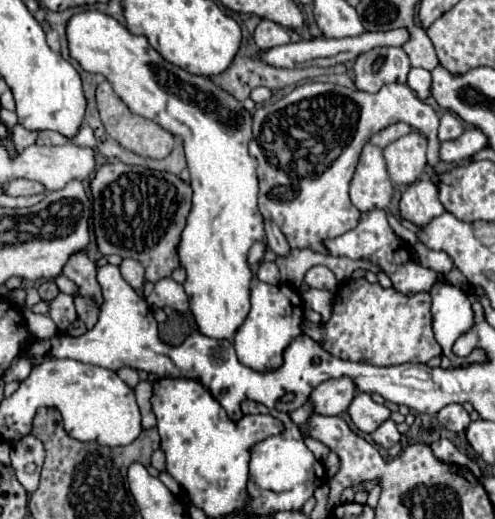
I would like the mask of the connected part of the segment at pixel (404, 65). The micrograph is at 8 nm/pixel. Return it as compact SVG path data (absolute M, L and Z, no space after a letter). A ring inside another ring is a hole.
M374 47L354 61L354 85L378 93L388 83L406 83L410 61L402 47Z

